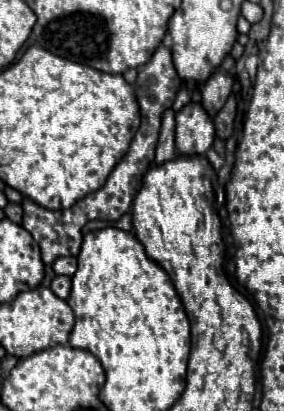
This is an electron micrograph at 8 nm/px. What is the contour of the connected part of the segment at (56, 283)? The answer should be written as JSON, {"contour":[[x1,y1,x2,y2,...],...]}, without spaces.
{"contour":[[55,276,53,282,51,282,51,290,53,290,59,298,67,300,69,290,71,290,71,278,69,278,69,276]]}

